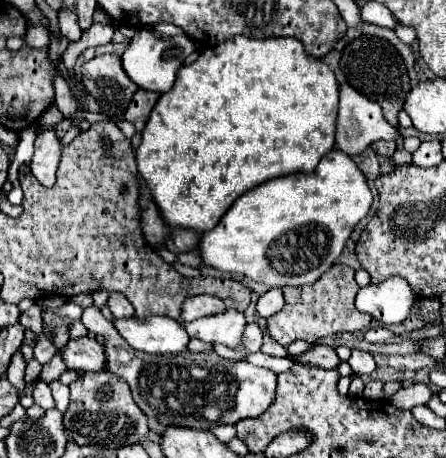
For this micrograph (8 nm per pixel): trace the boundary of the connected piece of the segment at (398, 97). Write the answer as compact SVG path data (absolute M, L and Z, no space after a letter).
M362 22L360 26L372 26L372 28L368 28L372 32L352 34L352 30L356 30L356 28L350 28L342 36L342 38L350 38L350 40L346 44L336 44L336 50L340 52L340 68L346 76L346 82L354 90L364 94L366 98L378 102L384 110L386 120L392 126L398 128L398 112L402 110L406 94L410 92L410 78L408 78L408 72L406 72L406 64L404 64L402 56L394 50L394 44L400 38L396 36L396 32L392 28L374 26L374 24L368 24L368 22Z

